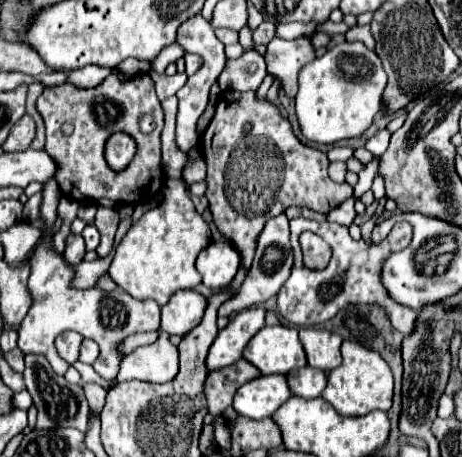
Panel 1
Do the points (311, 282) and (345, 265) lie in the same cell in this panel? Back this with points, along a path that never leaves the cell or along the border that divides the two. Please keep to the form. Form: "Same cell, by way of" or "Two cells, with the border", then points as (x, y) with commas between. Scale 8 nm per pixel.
Same cell, by way of (343, 266)

